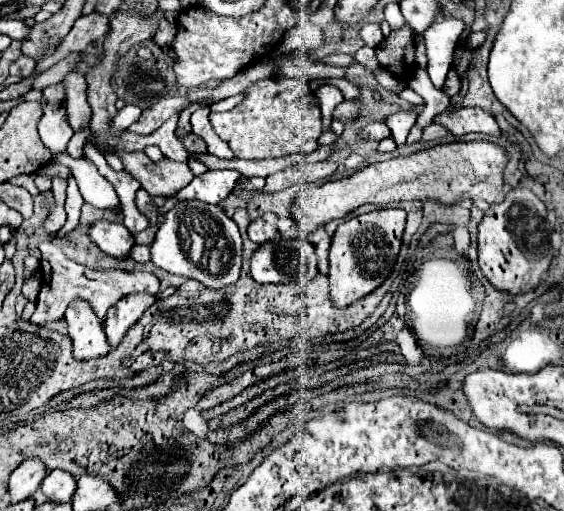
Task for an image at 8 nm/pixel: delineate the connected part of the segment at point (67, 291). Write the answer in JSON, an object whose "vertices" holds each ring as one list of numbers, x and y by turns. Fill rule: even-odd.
{"vertices":[[49,242,39,244,41,250,41,292,37,298,37,310,31,316,31,320,35,324,47,324,53,322,57,318,61,318,65,314,65,308,71,300,75,298,85,298,91,302,91,306,95,306,95,314,99,314,101,320,105,320,105,312,109,306,113,306,119,298,133,294,133,292,149,292,149,294,157,294,159,292,159,278,151,272,125,272,125,270,91,270,89,266,77,264,69,258,65,258,65,254,61,250,57,250,55,246,51,246]]}

